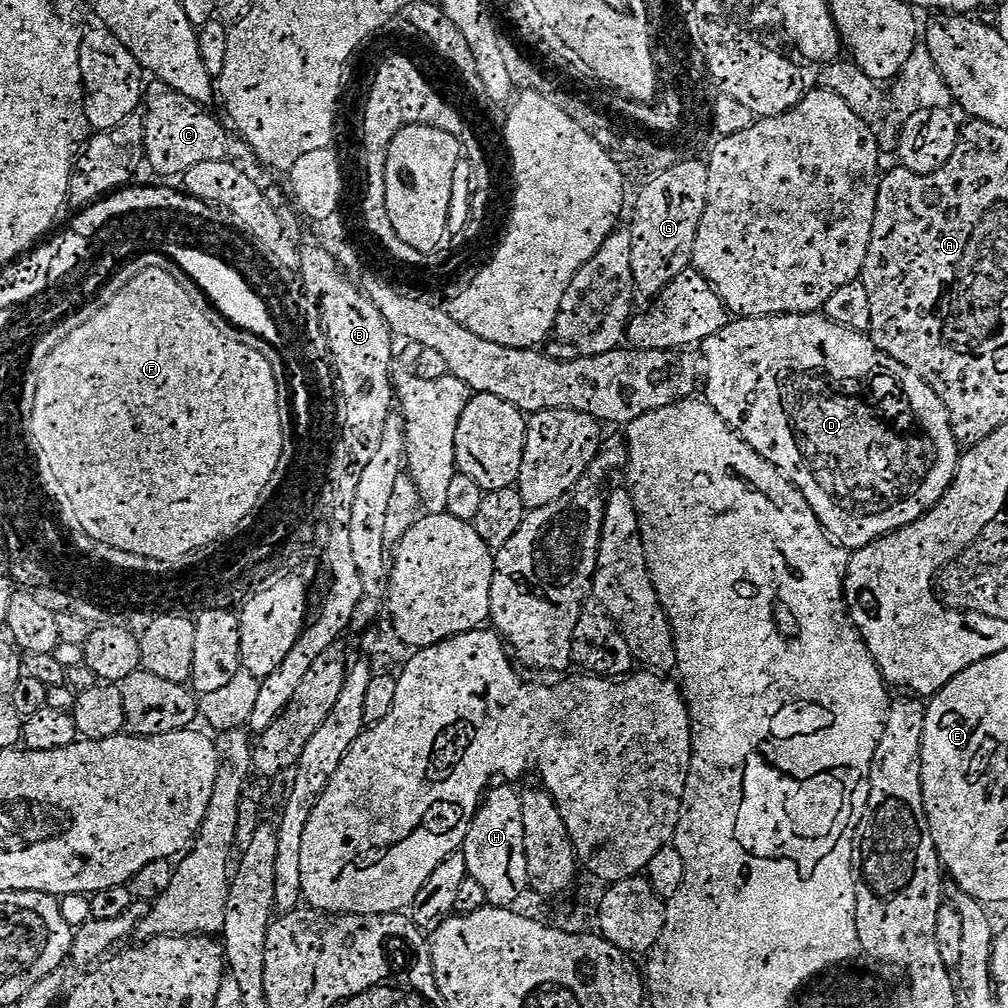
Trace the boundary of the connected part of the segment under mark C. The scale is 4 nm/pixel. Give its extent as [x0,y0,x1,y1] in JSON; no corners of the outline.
[142,79,229,178]

